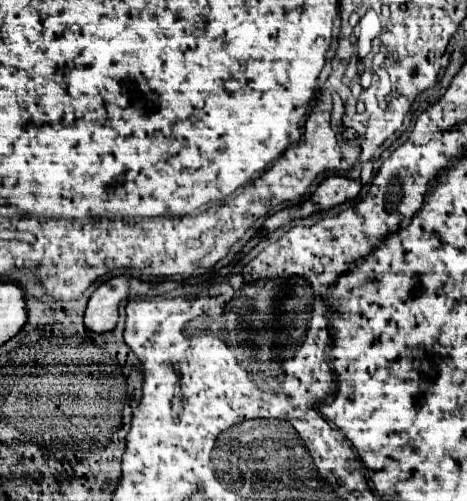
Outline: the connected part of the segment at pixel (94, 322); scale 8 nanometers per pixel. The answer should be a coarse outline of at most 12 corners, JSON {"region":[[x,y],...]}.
{"region":[[120,276],[98,286],[84,312],[86,328],[114,330],[128,296]]}

